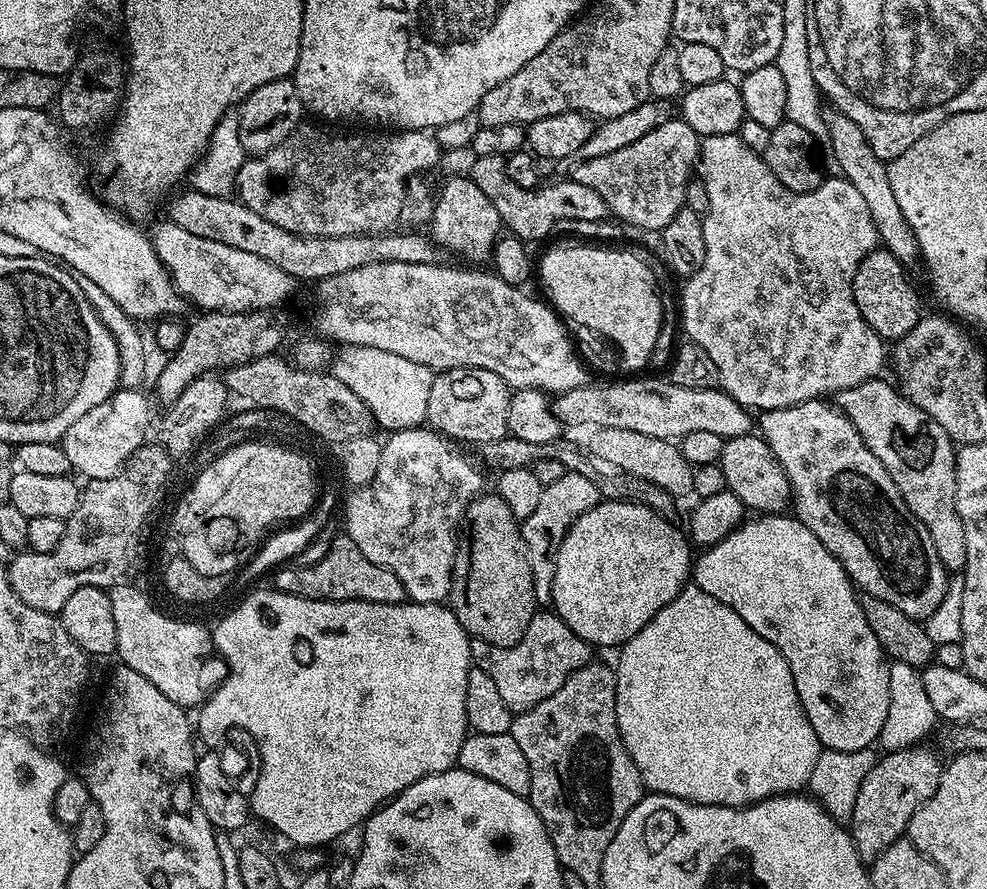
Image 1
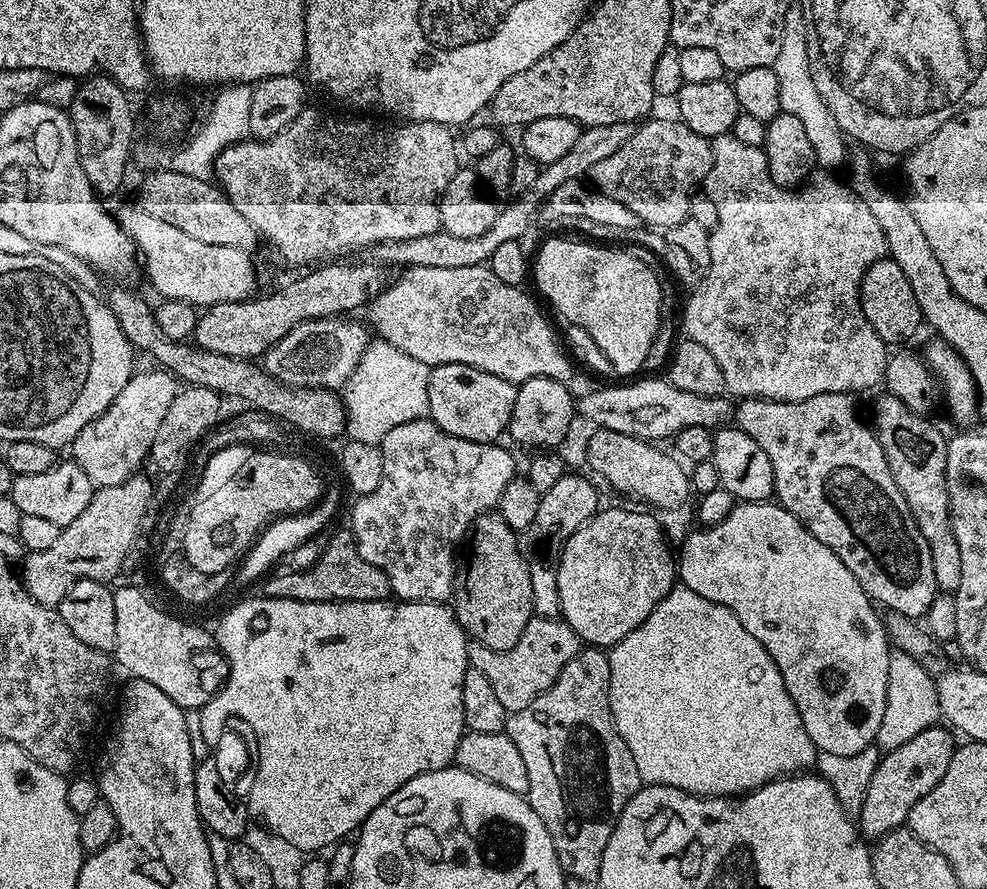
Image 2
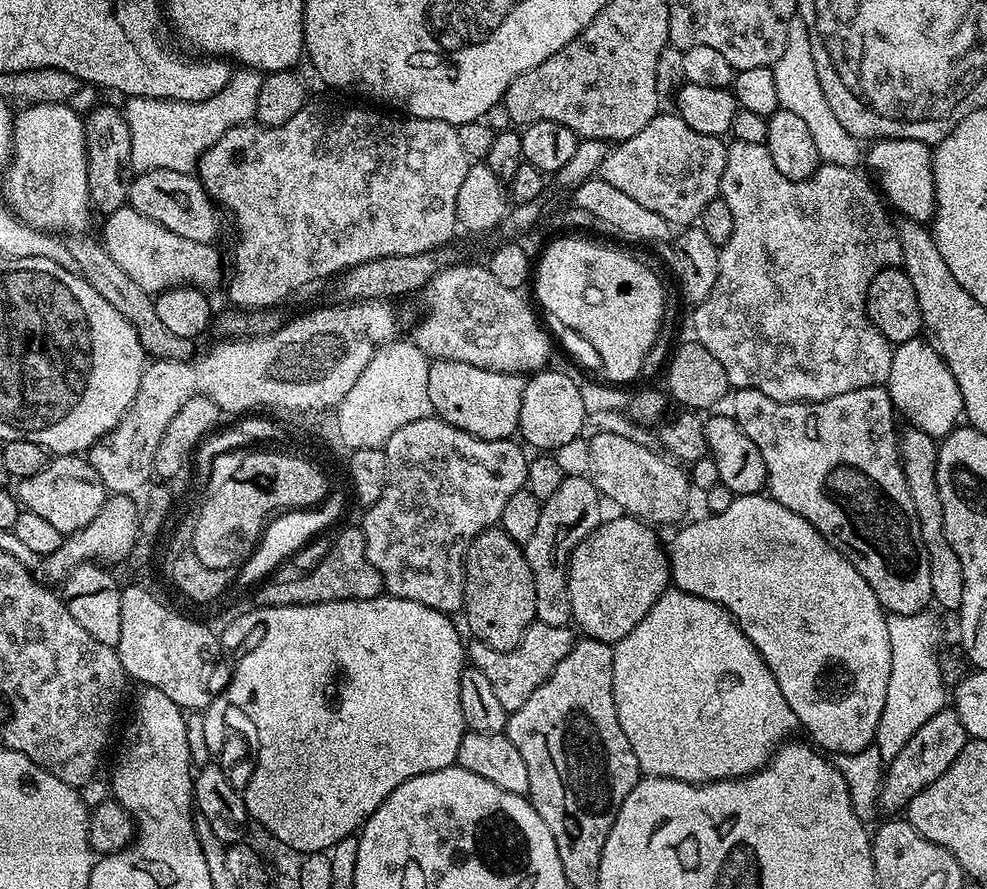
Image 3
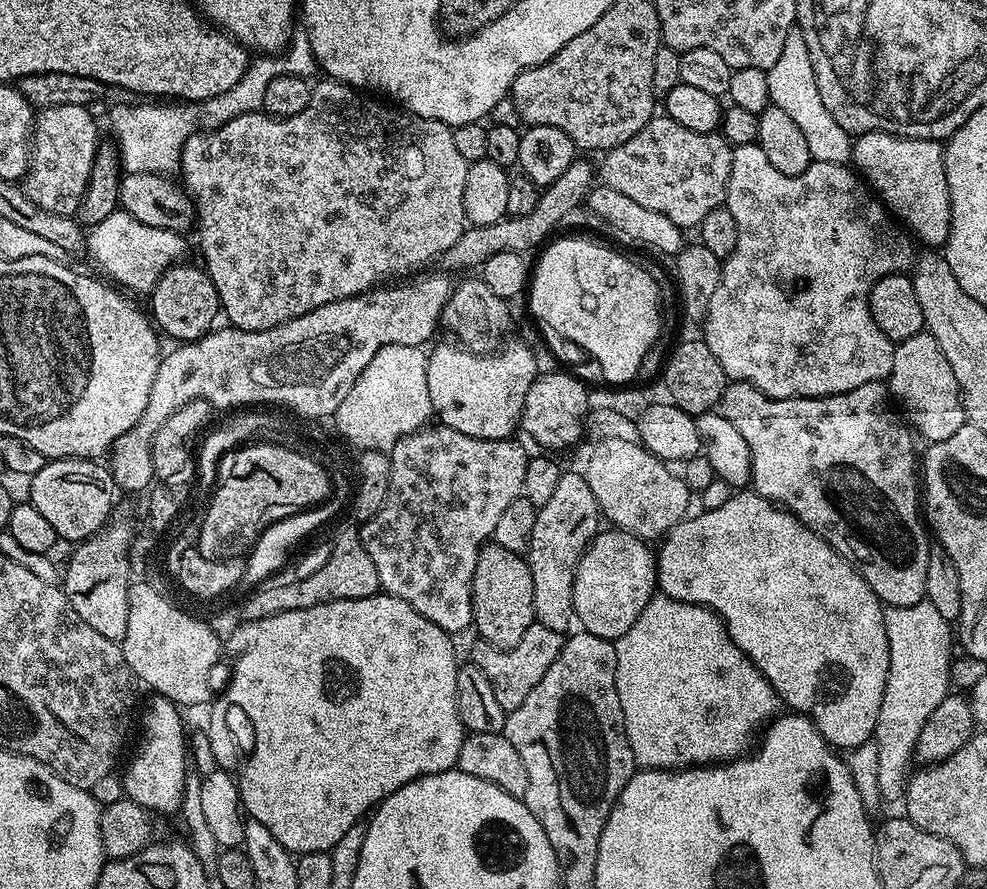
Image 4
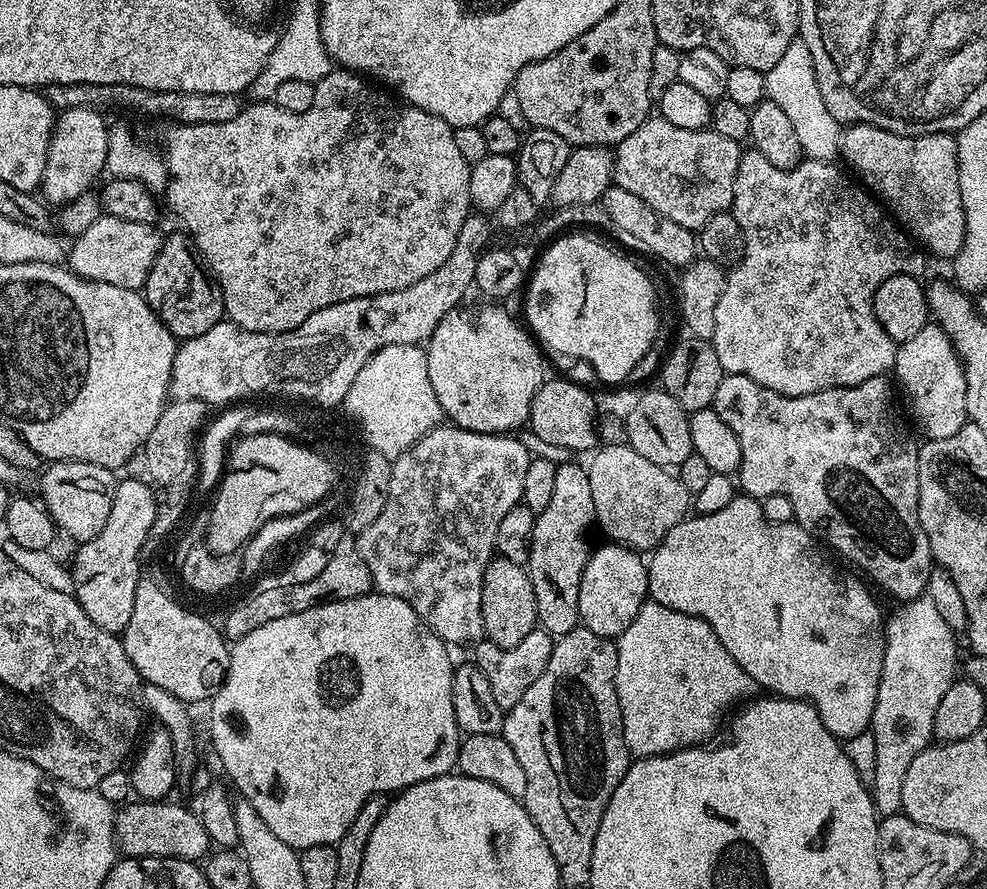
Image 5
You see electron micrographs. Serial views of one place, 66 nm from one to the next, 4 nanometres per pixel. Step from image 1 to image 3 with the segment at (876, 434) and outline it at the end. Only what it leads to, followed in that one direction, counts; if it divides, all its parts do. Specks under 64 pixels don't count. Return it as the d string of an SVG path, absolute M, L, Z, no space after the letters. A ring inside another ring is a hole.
M908 426L902 432L900 462L904 470L904 481L914 506L916 525L920 531L922 542L926 546L926 558L930 562L930 590L935 607L945 608L955 613L962 606L962 562L958 562L958 554L954 554L954 546L944 533L942 522L942 500L938 498L936 485L936 449L937 441L922 430Z

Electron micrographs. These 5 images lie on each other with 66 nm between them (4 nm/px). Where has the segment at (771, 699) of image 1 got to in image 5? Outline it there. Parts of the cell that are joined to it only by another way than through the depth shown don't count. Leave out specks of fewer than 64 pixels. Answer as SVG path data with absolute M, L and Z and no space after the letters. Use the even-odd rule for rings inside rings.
M645 601L639 608L634 622L617 639L616 648L618 706L622 710L626 746L633 757L664 756L668 752L694 748L711 741L708 739L715 734L720 719L729 715L728 707L736 703L739 705L753 695L750 674L734 662L704 619L671 610L656 601Z

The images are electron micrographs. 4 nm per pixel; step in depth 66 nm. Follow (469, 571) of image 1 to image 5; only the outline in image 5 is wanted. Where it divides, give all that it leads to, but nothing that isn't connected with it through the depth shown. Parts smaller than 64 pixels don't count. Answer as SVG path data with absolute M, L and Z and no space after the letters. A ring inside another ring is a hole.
M493 558L486 566L486 574L482 578L482 622L484 636L503 648L518 646L518 642L522 642L526 634L536 629L538 623L534 586L525 565Z

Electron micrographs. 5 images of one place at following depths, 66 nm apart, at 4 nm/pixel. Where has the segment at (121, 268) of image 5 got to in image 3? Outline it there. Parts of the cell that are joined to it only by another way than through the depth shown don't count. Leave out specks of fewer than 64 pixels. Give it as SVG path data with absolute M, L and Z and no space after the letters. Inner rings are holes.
M127 206L107 213L105 220L108 221L102 235L104 249L130 278L134 278L134 282L138 282L138 286L142 286L142 290L159 294L167 288L181 286L201 290L213 290L219 284L221 287L220 252L215 243L190 242L190 238L182 238L158 226L158 222L150 222L150 218Z

